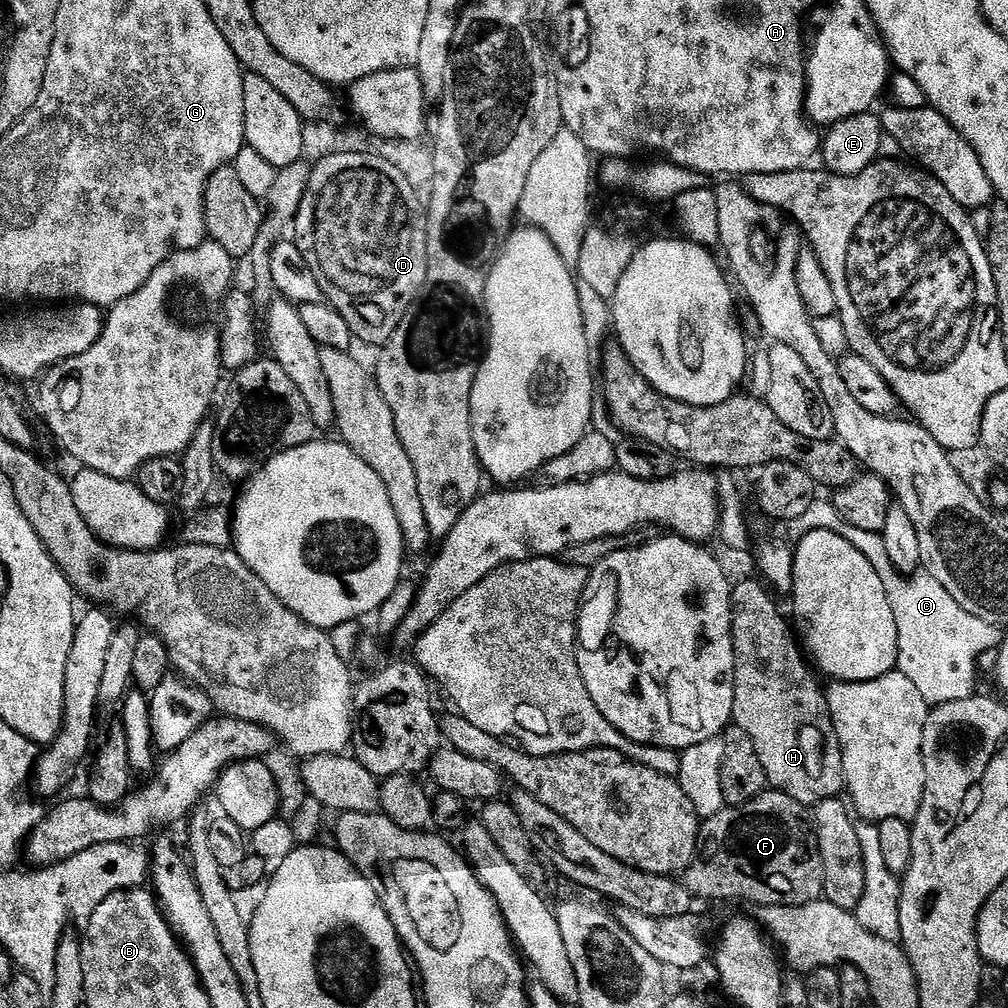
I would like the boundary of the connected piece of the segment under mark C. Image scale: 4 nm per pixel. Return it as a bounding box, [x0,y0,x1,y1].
[790,498,1002,706]

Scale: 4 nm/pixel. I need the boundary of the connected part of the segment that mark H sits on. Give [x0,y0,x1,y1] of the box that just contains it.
[732,579,846,806]

